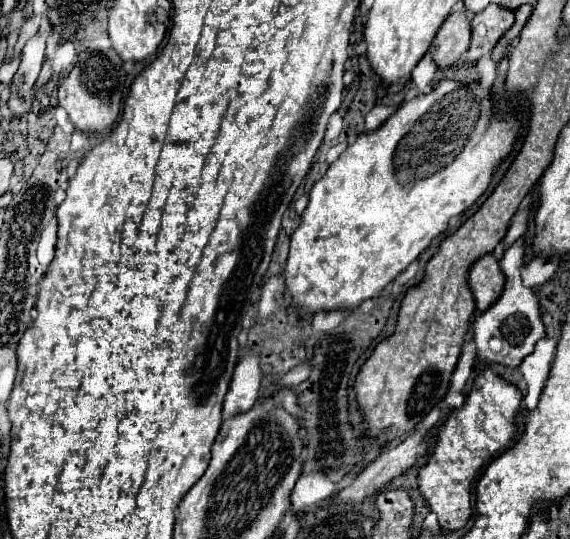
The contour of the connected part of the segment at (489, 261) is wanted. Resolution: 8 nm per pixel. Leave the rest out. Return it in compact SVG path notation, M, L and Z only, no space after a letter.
M486 255L484 259L476 261L476 267L470 269L470 289L474 293L478 311L488 309L490 305L494 305L494 301L500 299L504 283L506 277L500 271L494 255Z

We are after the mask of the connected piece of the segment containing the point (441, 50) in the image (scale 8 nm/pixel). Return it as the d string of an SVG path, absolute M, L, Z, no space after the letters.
M466 11L446 17L432 41L432 59L438 67L450 67L464 57L470 47L470 19Z

